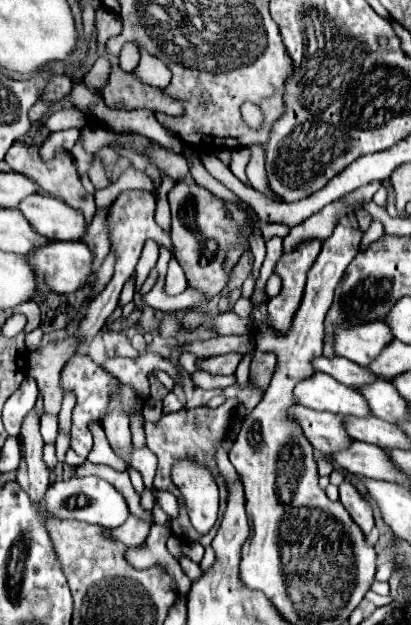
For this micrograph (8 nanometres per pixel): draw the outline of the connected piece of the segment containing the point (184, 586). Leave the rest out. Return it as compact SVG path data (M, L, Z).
M152 524L150 534L148 534L144 546L128 550L128 552L126 552L126 560L128 560L134 568L138 568L138 570L152 568L152 566L162 566L162 568L174 578L180 596L186 596L192 582L190 582L188 576L182 572L178 560L172 558L172 554L166 550L166 540L168 540L168 536L170 536L170 528L164 528L162 524Z

